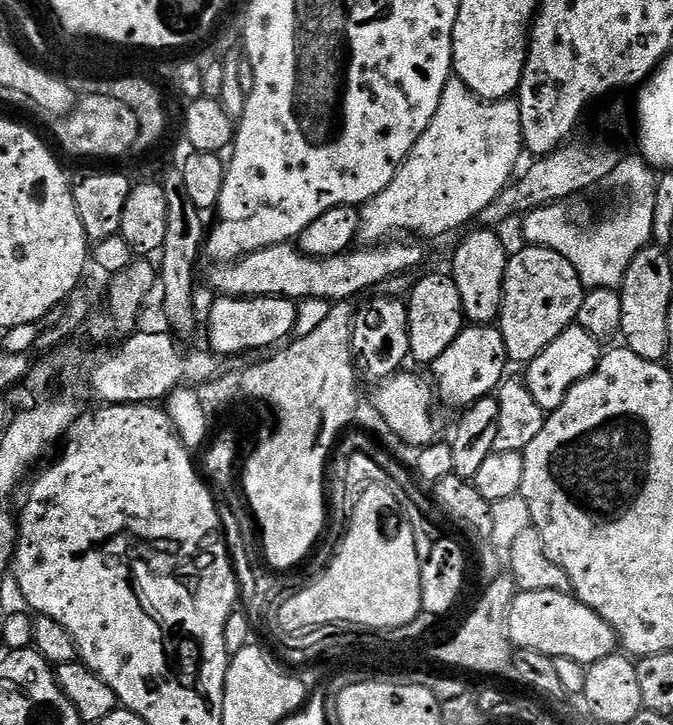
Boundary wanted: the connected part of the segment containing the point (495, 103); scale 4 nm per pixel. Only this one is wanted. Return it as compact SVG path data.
M448 80L430 126L426 126L390 186L360 208L359 243L375 246L397 234L444 236L475 221L513 183L512 171L523 148L520 105L515 99L482 100L461 80Z

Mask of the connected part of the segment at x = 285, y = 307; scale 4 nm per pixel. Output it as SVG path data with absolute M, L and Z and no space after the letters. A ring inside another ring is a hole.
M220 296L208 312L207 347L217 357L225 358L224 356L240 356L243 352L256 352L271 344L283 345L296 331L296 306L297 301L286 300L283 296Z

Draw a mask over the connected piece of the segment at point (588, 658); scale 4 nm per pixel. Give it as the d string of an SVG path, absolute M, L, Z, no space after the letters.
M558 590L517 591L508 615L508 636L513 649L525 648L543 656L570 658L585 666L613 655L618 648L616 631L601 616L575 595Z

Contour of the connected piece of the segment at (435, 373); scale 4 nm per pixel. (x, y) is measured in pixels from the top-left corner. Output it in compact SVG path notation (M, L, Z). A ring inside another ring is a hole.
M465 326L446 346L446 351L430 366L434 392L444 404L452 408L467 410L480 399L491 397L496 389L504 383L510 361L506 354L506 342L496 326ZM436 379L436 380L435 380Z

